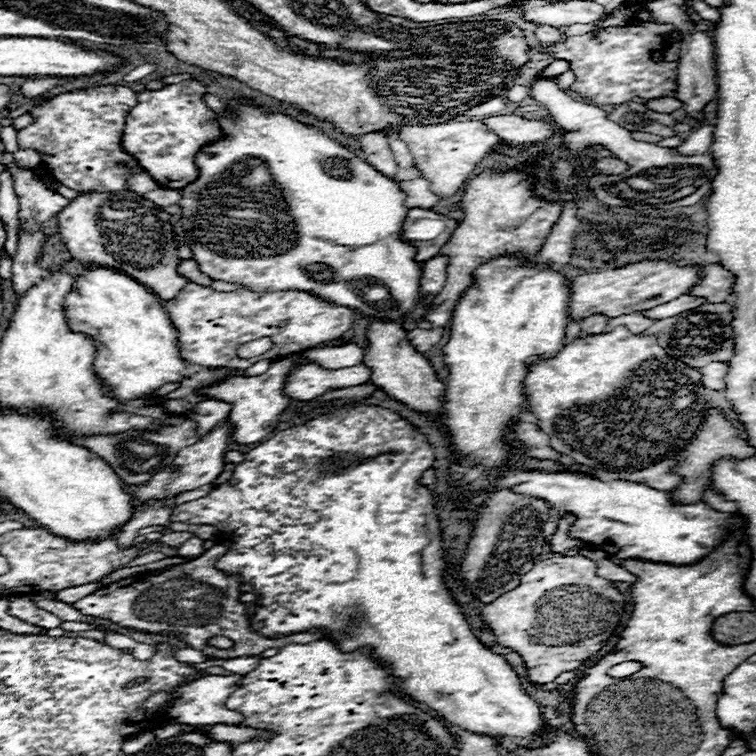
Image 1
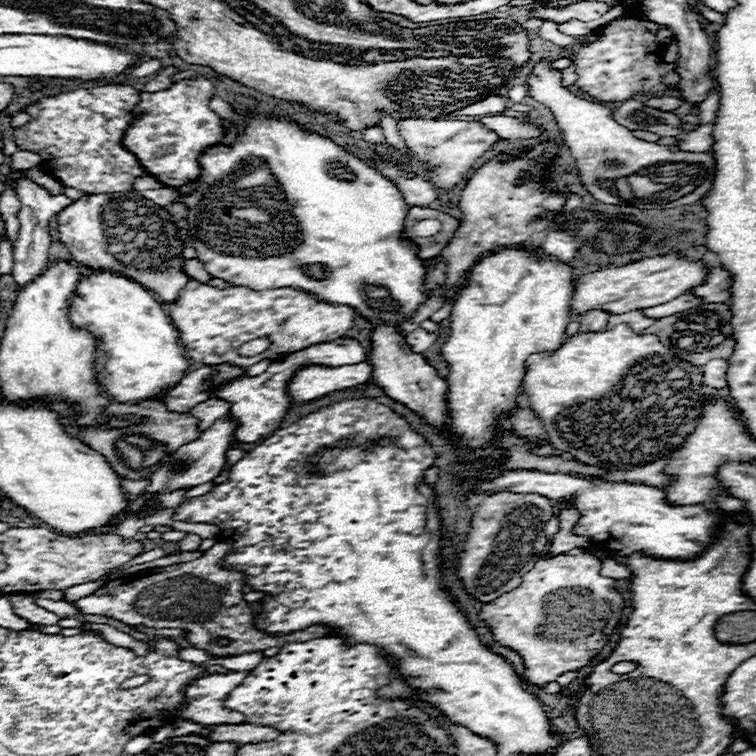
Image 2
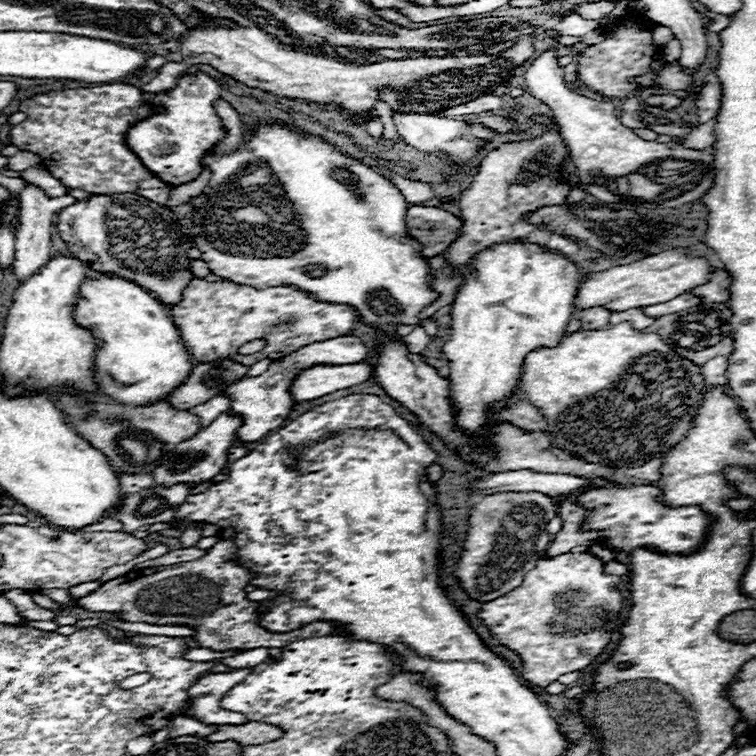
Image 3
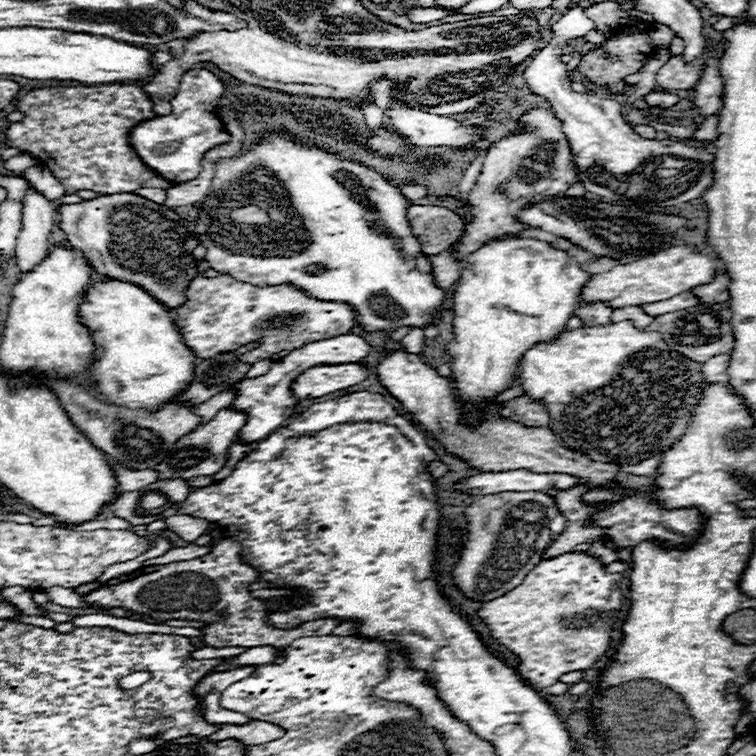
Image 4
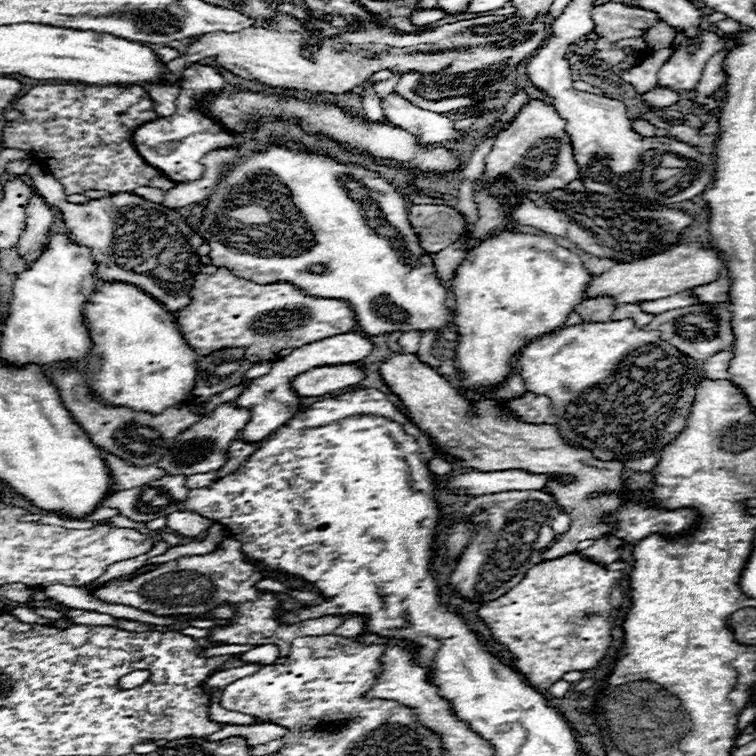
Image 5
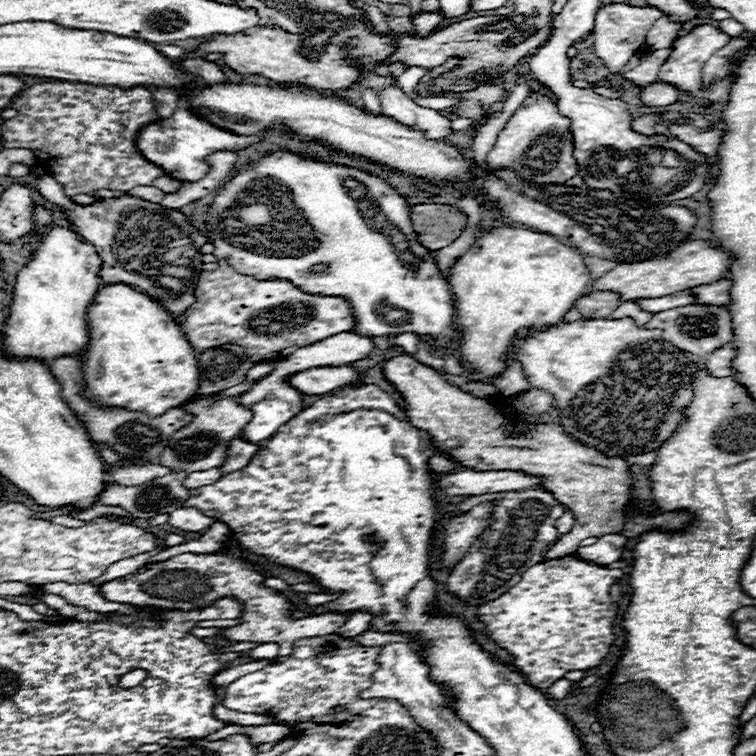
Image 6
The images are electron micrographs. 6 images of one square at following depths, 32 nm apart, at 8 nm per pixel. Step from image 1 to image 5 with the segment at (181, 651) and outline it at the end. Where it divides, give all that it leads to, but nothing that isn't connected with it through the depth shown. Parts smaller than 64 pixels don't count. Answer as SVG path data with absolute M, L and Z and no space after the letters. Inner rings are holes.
M232 644L232 646L210 646L210 648L202 650L202 656L238 656L238 654L244 654L250 648L254 648L254 646L238 646L238 644Z

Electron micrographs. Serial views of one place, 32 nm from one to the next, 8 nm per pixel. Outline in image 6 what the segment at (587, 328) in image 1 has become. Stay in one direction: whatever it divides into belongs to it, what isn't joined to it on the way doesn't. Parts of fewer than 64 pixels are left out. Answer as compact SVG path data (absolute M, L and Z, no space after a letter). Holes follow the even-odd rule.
M598 292L590 296L582 296L576 302L576 310L582 314L582 318L608 318L616 308L620 306L618 294L612 292Z

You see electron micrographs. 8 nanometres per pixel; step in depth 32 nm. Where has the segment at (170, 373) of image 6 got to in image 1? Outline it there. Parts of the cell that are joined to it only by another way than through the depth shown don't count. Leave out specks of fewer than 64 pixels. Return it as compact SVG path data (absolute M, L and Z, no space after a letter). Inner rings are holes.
M104 266L84 268L80 274L76 274L72 292L64 298L64 310L66 310L66 322L72 328L72 332L82 332L94 340L98 350L98 362L94 364L94 370L98 378L110 386L116 400L134 400L168 382L182 380L180 372L184 370L186 362L180 358L176 328L172 326L172 320L168 318L156 294L148 292L146 286L132 280L130 276Z

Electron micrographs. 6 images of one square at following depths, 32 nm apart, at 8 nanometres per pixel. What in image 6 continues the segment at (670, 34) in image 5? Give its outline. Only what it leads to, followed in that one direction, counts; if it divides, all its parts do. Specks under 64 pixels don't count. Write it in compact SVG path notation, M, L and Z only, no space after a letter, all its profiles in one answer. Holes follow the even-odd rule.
M662 16L660 20L654 22L652 30L646 34L646 46L652 50L672 48L676 36L678 36L680 26L672 24L667 16Z

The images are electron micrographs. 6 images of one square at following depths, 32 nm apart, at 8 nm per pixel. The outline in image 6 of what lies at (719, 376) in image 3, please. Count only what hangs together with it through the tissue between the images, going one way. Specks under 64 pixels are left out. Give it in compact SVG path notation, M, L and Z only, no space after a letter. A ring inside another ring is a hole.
M732 344L712 352L706 360L704 360L704 368L708 370L710 376L714 378L726 378L732 376L732 360L736 356L736 348Z

